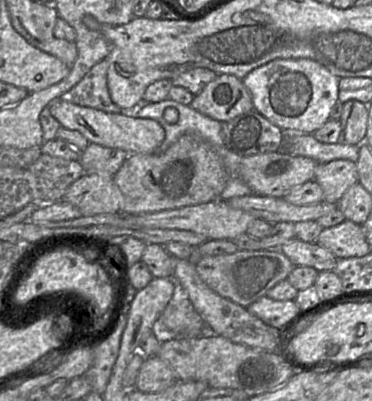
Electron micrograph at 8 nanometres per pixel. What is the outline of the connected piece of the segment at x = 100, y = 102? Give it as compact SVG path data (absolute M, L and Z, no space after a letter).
M107 59L99 61L74 87L64 93L61 99L106 113L121 113L122 109L112 101L109 94L107 70Z

